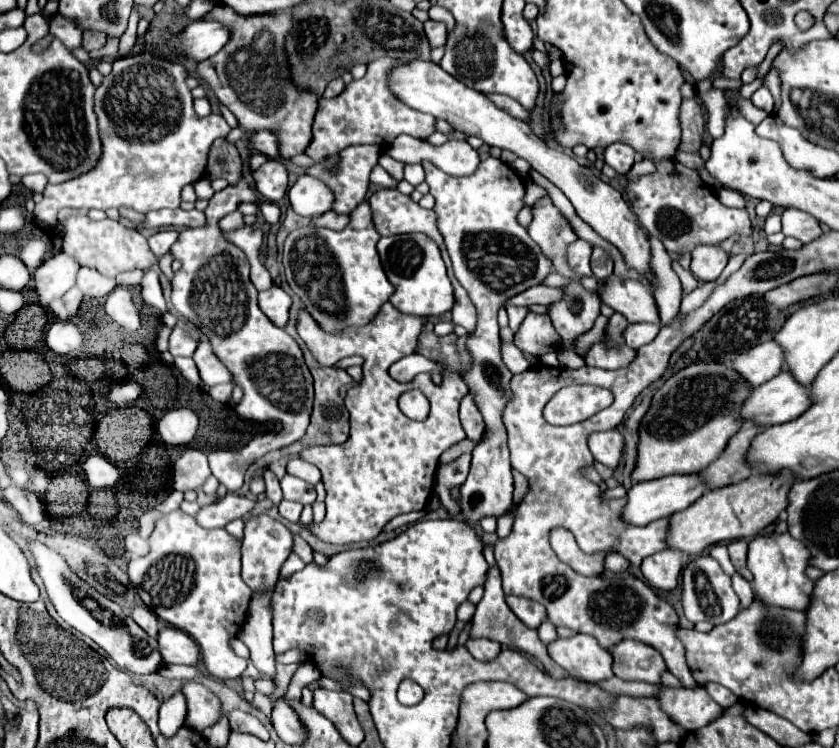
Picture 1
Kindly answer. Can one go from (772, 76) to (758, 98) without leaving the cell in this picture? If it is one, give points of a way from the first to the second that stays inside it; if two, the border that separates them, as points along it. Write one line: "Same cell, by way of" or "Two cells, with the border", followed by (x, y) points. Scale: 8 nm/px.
Two cells, with the border (764, 84), (767, 86), (767, 89), (769, 89), (774, 99), (774, 109), (772, 114)

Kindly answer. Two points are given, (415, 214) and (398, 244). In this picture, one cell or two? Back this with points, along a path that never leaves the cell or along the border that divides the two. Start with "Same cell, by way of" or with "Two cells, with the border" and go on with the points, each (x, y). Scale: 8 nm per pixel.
Two cells, with the border (382, 236), (424, 233), (439, 246), (448, 272)

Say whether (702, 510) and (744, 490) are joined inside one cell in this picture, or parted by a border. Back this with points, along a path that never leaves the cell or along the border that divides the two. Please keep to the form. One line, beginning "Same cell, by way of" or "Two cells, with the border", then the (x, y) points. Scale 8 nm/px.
Same cell, by way of (704, 504)

